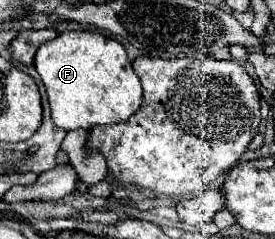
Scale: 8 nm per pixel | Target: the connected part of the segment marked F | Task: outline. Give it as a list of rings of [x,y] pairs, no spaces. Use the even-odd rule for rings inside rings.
[[[62,32],[54,40],[44,42],[34,58],[36,72],[40,74],[52,108],[52,122],[62,130],[90,130],[98,124],[118,124],[128,120],[142,104],[142,86],[134,74],[124,46],[118,40],[106,38],[100,32]]]

